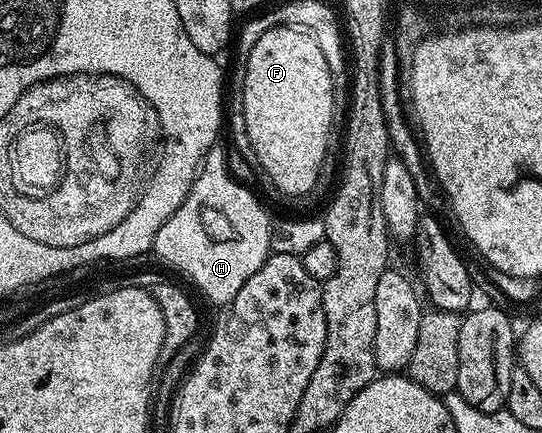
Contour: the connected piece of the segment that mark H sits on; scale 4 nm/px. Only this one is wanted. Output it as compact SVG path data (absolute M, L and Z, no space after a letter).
M221 147L210 149L203 165L193 181L189 198L159 227L152 252L157 253L163 264L182 273L207 300L224 307L269 258L271 217L265 214L260 199L225 170Z

